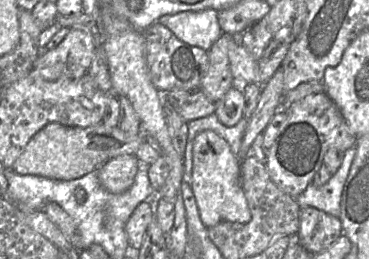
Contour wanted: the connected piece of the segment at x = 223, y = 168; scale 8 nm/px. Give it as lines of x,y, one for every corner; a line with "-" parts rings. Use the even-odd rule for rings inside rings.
212,130
202,131
193,141
192,189
207,229
222,221
247,223
251,218
240,181
240,161
227,141

